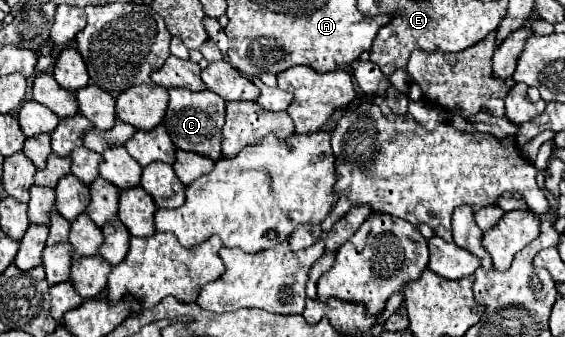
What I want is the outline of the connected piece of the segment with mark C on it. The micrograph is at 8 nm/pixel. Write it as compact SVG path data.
M174 87L174 89L168 89L168 93L170 93L170 103L168 103L168 111L164 117L164 127L168 129L168 135L172 143L176 145L176 149L192 151L192 153L210 157L212 161L222 159L220 141L222 141L222 125L226 117L224 99L212 91L194 93L186 87L182 89Z

